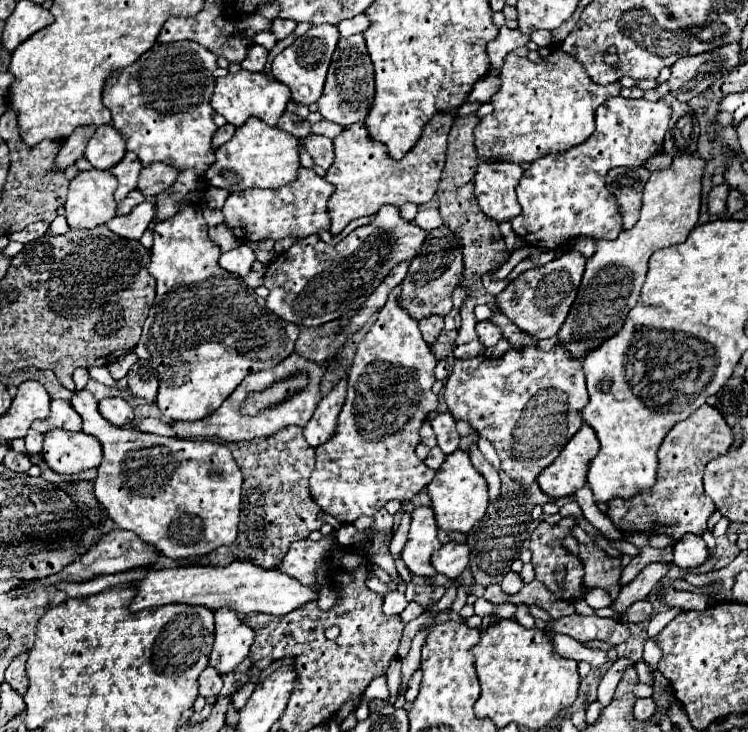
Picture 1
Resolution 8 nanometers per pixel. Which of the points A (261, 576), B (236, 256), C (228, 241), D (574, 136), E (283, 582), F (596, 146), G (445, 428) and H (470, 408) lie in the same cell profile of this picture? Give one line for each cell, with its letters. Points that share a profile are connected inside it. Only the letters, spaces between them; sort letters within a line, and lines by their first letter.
A E
B
C
D
F
G
H

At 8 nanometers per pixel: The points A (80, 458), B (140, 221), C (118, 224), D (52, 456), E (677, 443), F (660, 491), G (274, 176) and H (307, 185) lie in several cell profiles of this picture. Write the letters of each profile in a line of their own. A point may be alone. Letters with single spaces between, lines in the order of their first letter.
A D
B C
E F
G
H

